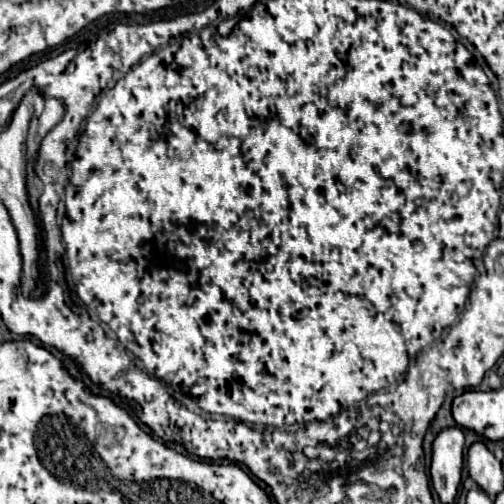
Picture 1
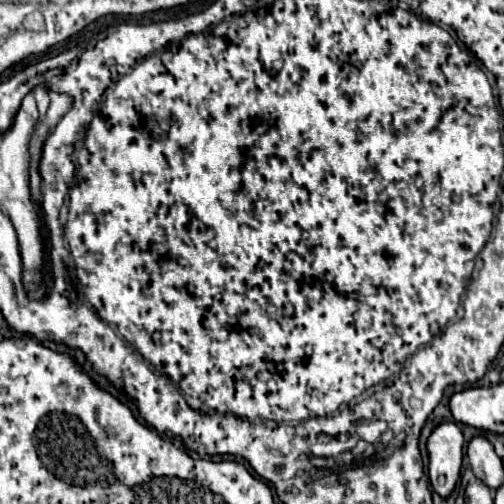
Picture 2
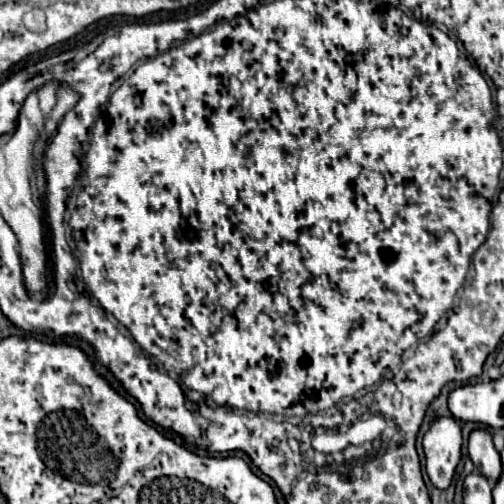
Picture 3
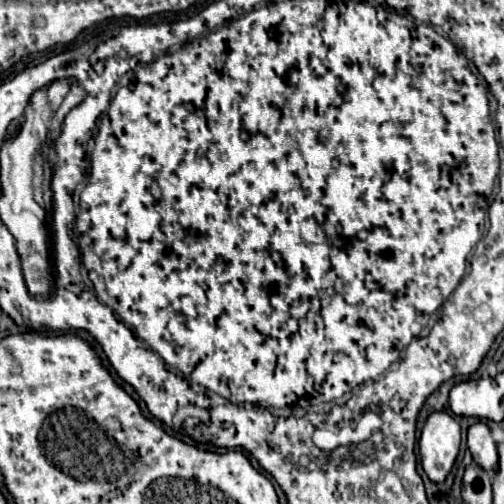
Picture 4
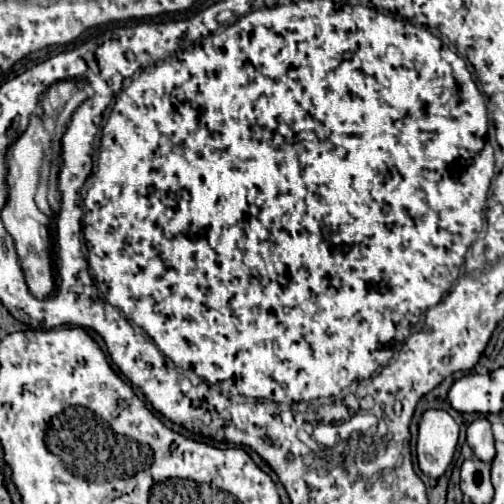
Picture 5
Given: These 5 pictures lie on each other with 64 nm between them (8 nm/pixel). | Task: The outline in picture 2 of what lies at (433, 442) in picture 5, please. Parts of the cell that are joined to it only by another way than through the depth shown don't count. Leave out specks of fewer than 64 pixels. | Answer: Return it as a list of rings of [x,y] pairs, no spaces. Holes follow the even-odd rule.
[[[454,422],[440,424],[428,438],[428,454],[430,454],[428,476],[432,488],[442,498],[448,498],[456,488],[464,456],[462,448],[464,438],[458,424]]]

